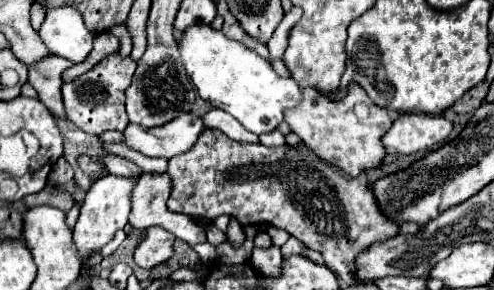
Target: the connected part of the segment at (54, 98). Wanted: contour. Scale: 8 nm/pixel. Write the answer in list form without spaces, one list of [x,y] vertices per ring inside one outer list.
[[[49,55],[41,63],[29,67],[29,83],[37,89],[39,99],[47,105],[47,109],[61,119],[65,119],[65,107],[61,107],[61,73],[71,65],[73,63],[67,59]]]

